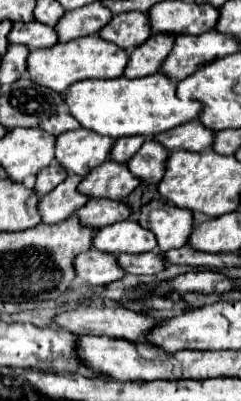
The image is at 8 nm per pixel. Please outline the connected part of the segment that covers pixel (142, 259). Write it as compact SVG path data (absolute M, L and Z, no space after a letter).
M148 251L138 255L120 253L116 255L116 261L120 267L126 269L126 273L134 273L134 275L156 275L166 267L166 261L160 255L160 251Z

